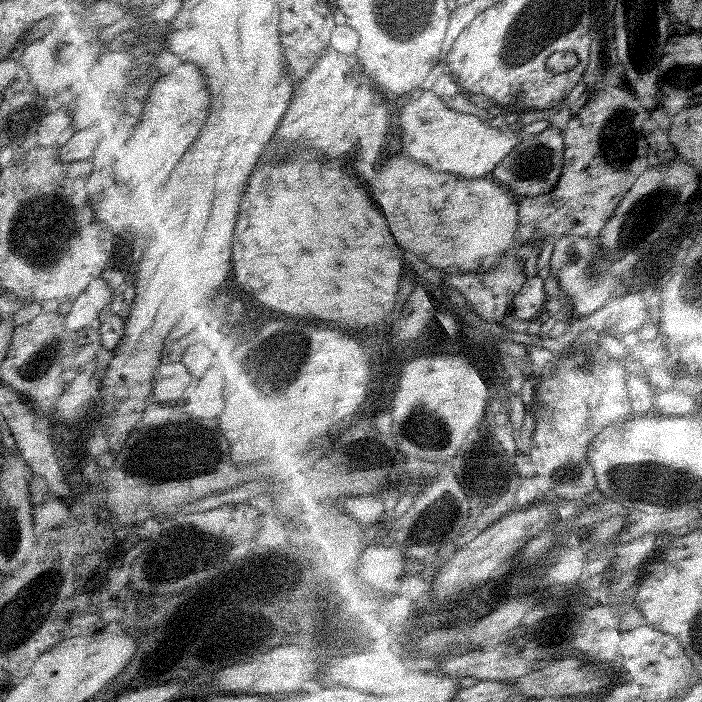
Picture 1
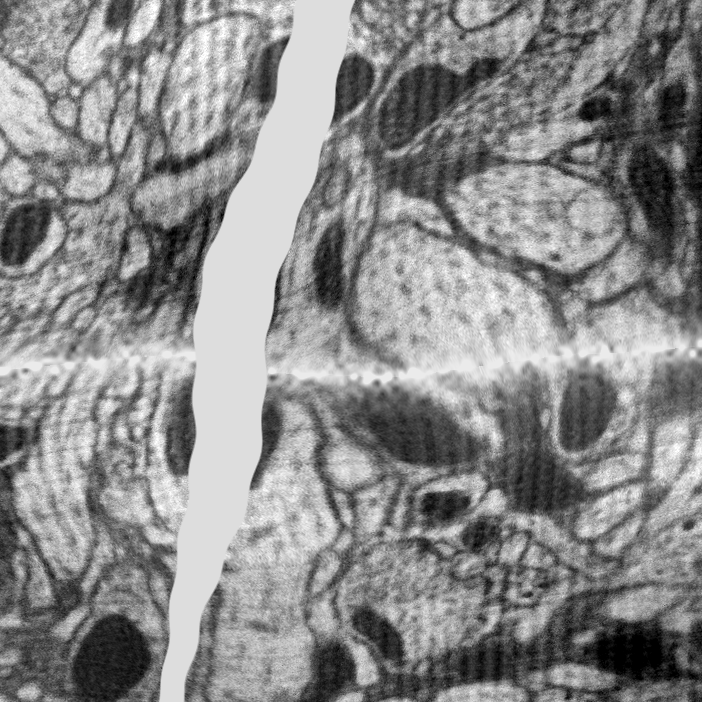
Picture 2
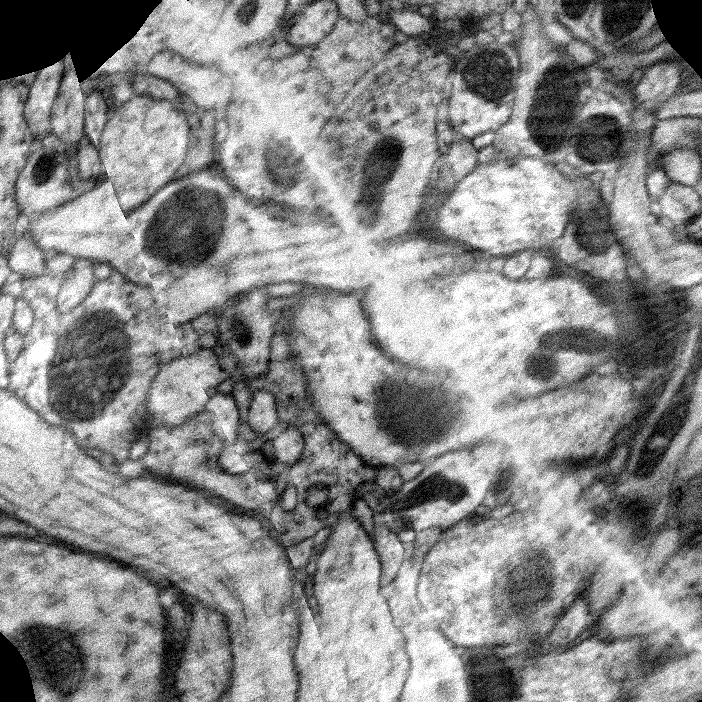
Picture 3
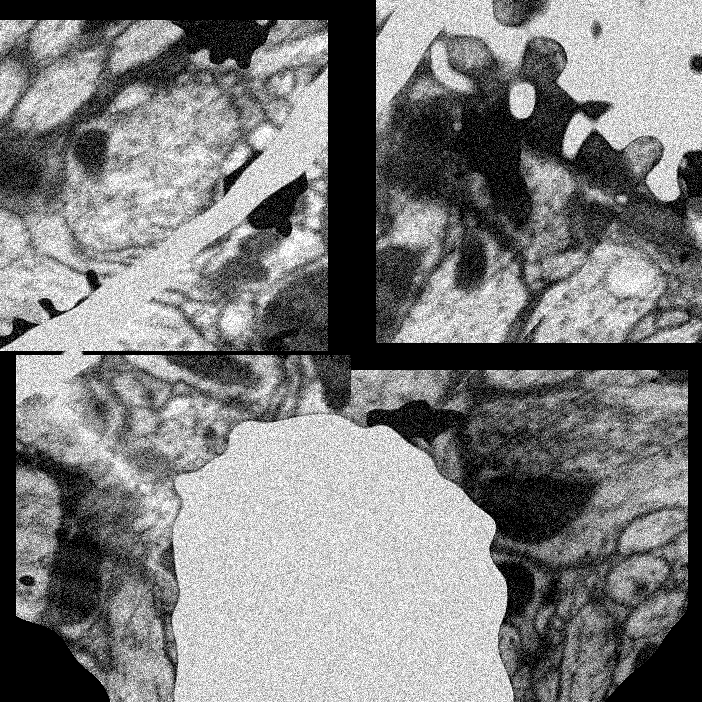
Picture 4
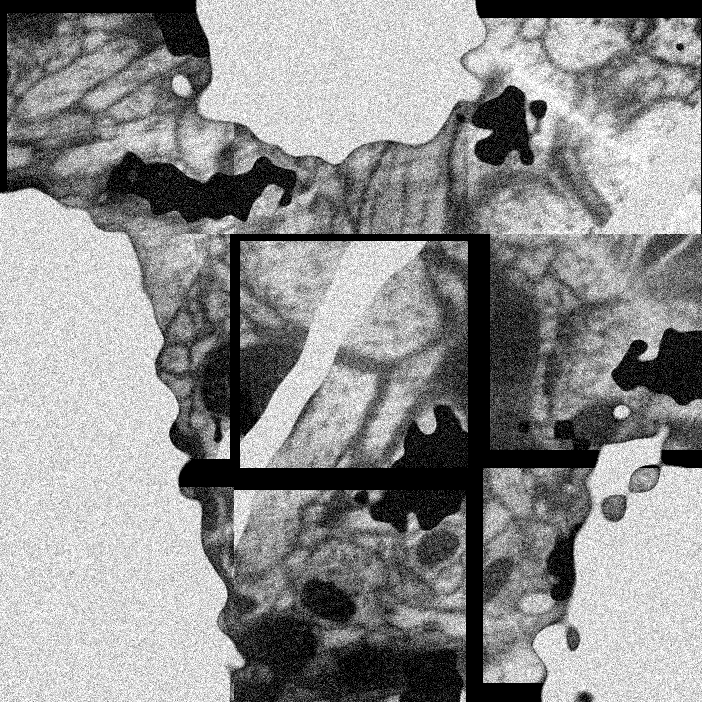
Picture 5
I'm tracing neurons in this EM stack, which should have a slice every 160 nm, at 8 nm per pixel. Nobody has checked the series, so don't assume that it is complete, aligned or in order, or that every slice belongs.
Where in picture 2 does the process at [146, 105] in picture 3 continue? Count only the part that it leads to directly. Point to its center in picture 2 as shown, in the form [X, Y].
[208, 68]

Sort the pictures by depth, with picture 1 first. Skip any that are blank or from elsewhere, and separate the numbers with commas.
1, 5, 2, 4, 3

